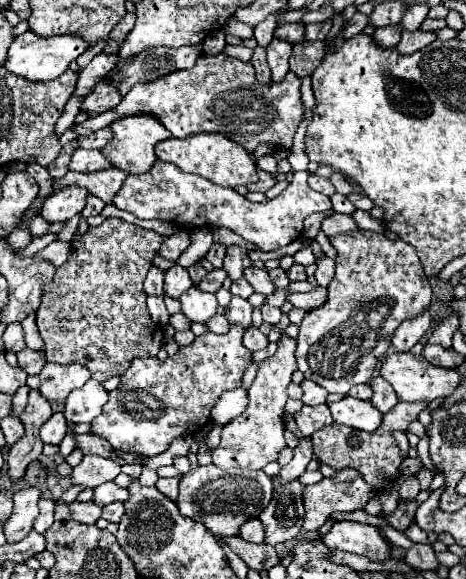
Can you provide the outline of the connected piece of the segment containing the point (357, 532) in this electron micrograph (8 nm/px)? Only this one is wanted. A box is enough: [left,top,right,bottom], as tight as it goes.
[321,522,391,562]

